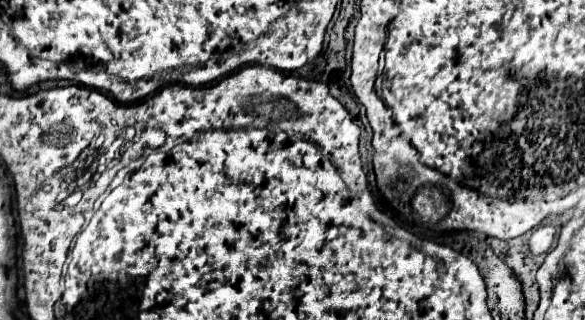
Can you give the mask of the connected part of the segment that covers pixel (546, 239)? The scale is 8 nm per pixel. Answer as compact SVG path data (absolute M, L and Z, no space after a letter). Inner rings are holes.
M540 225L532 237L530 237L530 251L532 255L542 255L550 249L554 239L554 227L552 225Z

